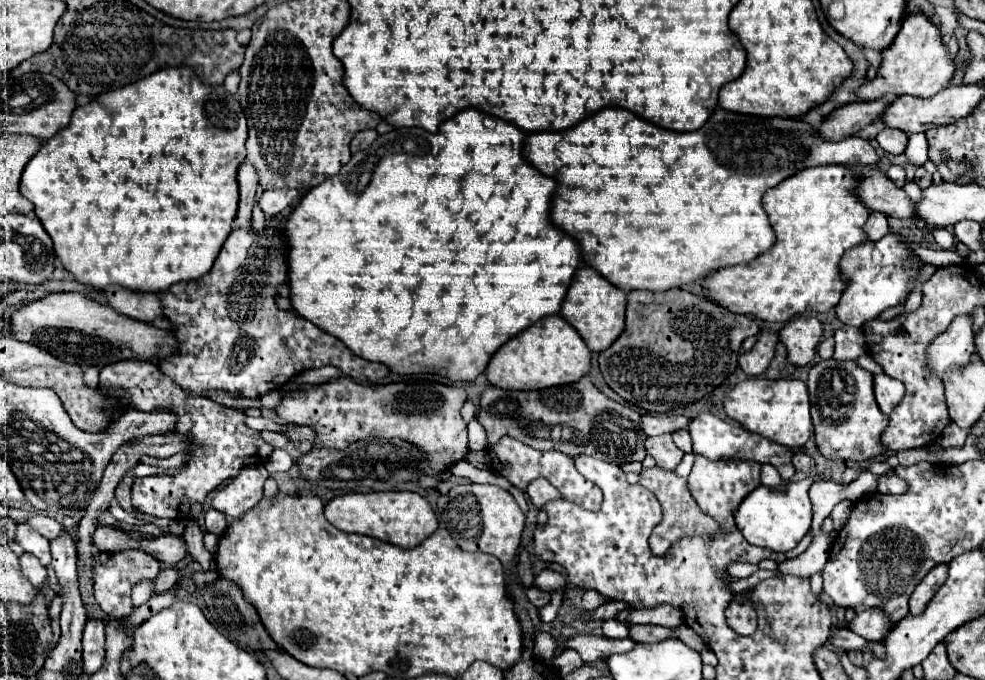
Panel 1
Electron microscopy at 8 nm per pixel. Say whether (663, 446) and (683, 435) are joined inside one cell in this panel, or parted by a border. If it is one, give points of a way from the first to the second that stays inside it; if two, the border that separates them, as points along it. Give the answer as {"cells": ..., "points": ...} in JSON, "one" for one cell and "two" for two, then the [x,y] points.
{"cells":"two","points":[[671,434],[671,437],[673,438],[673,443],[675,443],[675,445],[679,449],[681,449],[681,451],[683,451],[683,453],[686,453]]}

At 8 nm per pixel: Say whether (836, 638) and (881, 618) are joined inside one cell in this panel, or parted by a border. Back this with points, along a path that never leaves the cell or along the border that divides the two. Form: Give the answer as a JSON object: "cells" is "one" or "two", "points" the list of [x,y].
{"cells":"two","points":[[843,625],[848,630],[863,637],[871,645]]}

